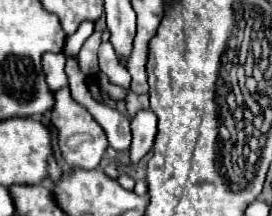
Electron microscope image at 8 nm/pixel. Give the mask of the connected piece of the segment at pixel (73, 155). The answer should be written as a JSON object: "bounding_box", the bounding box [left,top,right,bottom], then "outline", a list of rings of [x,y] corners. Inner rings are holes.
{"bounding_box":[52,87,108,169],"outline":[[[64,87],[54,93],[54,107],[52,107],[52,125],[58,129],[58,143],[60,151],[64,155],[64,161],[70,169],[98,169],[102,163],[102,157],[106,153],[108,141],[102,127],[96,123],[92,115],[86,113],[86,109],[74,99],[70,99],[70,89]],[[86,115],[86,117],[84,117]]]}

